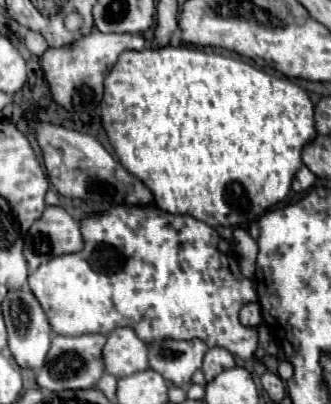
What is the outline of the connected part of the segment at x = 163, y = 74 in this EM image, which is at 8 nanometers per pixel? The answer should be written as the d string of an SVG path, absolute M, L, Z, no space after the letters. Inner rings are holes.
M157 46L157 48L145 48L145 50L127 50L119 56L117 64L105 78L105 96L101 100L101 122L109 136L111 146L115 148L115 154L125 170L135 174L153 194L155 204L161 210L167 210L171 214L191 214L193 218L199 218L201 222L207 222L209 226L241 226L249 224L255 218L259 218L263 212L267 212L273 204L285 200L285 196L291 190L291 178L303 164L301 152L311 138L315 138L315 118L313 118L313 104L303 88L293 84L287 76L255 68L243 60L205 52L201 48L193 46Z

